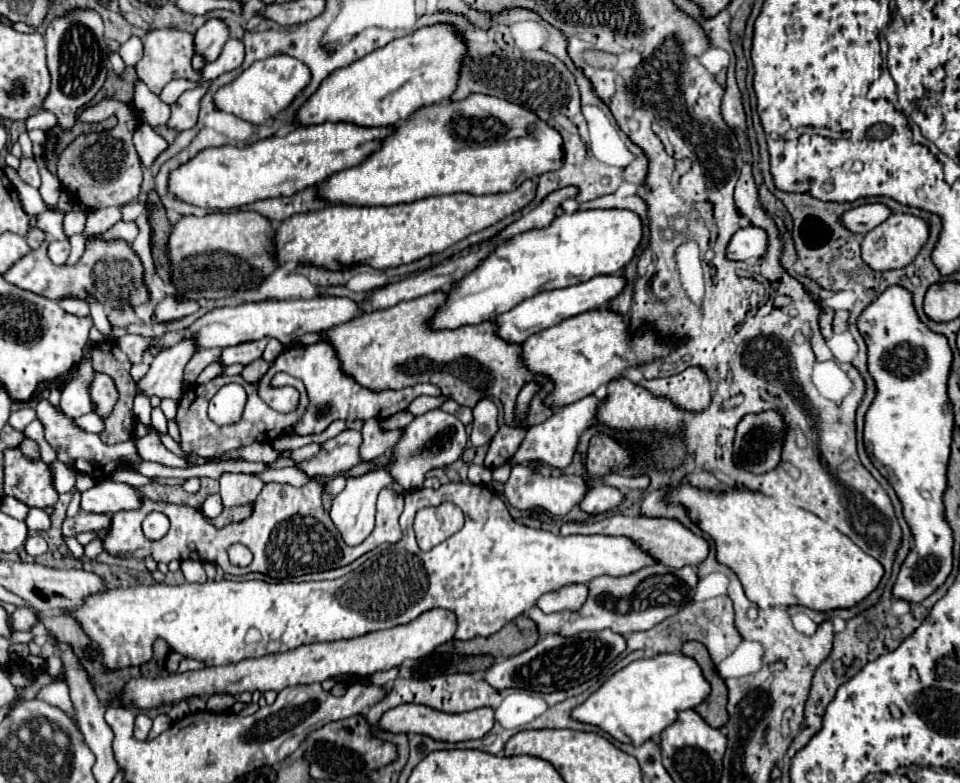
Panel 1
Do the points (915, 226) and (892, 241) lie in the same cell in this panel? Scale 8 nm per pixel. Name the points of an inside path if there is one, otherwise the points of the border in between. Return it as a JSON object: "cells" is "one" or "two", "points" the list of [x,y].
{"cells":"one","points":[[909,238]]}

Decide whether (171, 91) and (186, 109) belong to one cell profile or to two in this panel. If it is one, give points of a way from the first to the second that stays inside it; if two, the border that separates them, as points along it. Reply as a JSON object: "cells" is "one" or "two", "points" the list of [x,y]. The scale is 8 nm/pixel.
{"cells":"two","points":[[170,106],[173,105],[173,103],[175,103],[175,101],[177,101],[177,99],[179,99],[179,97],[185,91],[195,89],[200,84]]}

